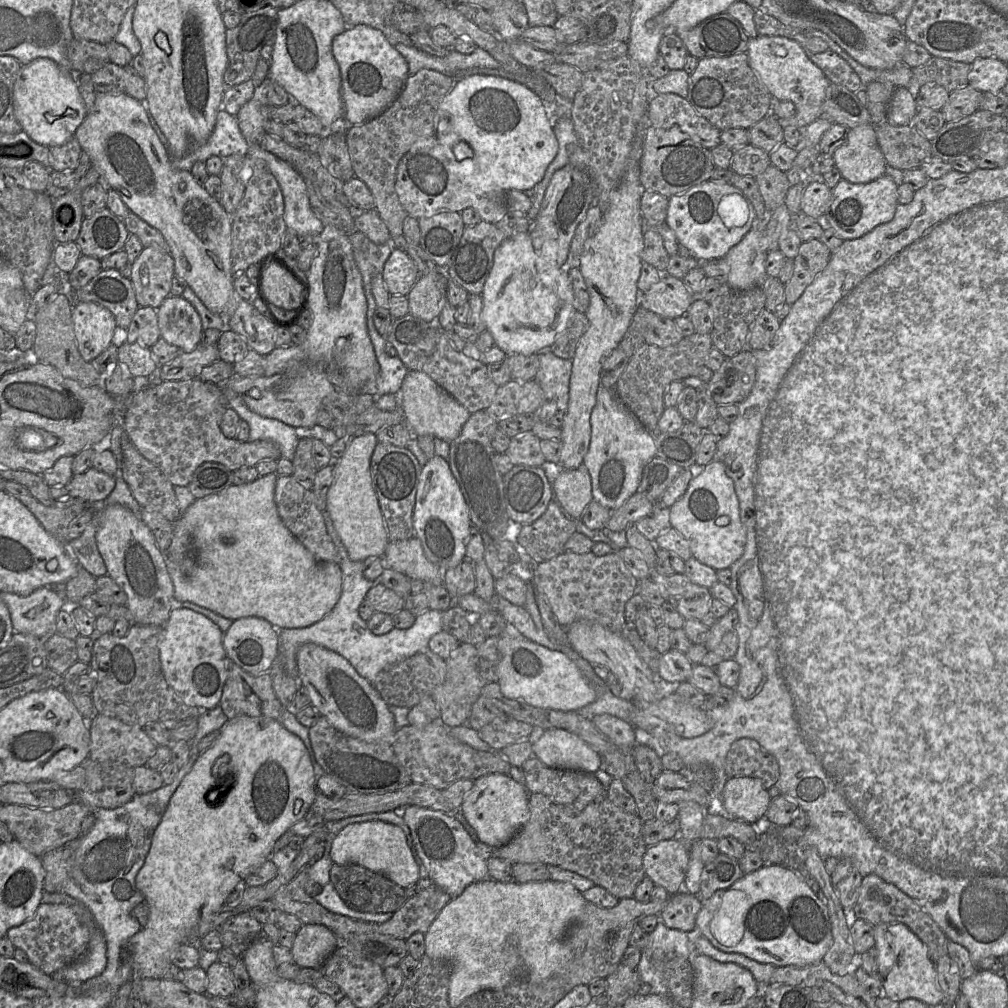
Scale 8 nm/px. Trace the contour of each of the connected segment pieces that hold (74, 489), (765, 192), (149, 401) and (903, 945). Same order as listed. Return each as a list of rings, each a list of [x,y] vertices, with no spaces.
[[[90,468],[73,475],[65,486],[71,498],[79,498],[93,507],[98,507],[115,487],[115,476]]]
[[[770,165],[755,179],[768,211],[774,211],[784,204],[787,193],[791,187],[785,172]]]
[[[195,379],[164,381],[158,384],[139,384],[129,397],[129,405],[122,416],[122,427],[137,451],[159,467],[174,486],[188,486],[195,470],[203,463],[222,464],[230,471],[254,467],[264,460],[278,460],[278,445],[270,440],[241,442],[225,437],[221,431],[222,416],[228,406],[221,386]]]
[[[882,923],[874,926],[875,948],[878,955],[878,976],[885,997],[901,1002],[915,998],[928,1006],[943,1002],[938,986],[935,964],[929,957],[926,945],[903,923]]]

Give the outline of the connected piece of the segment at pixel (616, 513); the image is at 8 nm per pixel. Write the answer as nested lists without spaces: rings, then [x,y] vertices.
[[[635,492],[621,507],[612,511],[606,528],[611,531],[626,530],[648,515],[653,508],[653,503],[645,494]]]

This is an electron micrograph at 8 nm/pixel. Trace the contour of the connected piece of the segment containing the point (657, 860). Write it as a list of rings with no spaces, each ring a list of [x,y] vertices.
[[[679,839],[658,842],[646,848],[643,866],[655,885],[662,886],[669,895],[684,890],[684,880],[689,865],[688,846]]]

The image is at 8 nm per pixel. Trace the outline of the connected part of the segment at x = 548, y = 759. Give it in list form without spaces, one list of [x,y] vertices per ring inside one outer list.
[[[564,729],[536,731],[533,756],[551,768],[594,774],[601,768],[601,756],[576,734]]]

